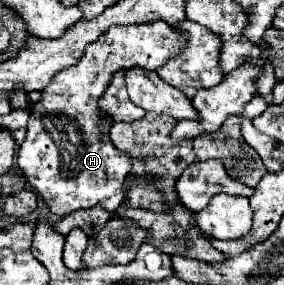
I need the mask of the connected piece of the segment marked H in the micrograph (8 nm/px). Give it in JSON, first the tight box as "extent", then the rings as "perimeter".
{"extent":[18,22,186,216],"perimeter":[[[150,22],[150,24],[128,24],[128,26],[110,26],[98,42],[92,42],[78,64],[62,70],[52,78],[52,82],[44,88],[42,100],[34,104],[30,120],[28,120],[28,132],[24,142],[18,148],[18,166],[22,168],[28,184],[32,190],[48,204],[52,214],[66,216],[80,208],[92,208],[96,204],[104,206],[108,212],[114,212],[124,202],[124,178],[128,176],[128,170],[132,170],[132,162],[128,162],[128,154],[122,150],[116,150],[112,142],[108,140],[108,128],[110,124],[104,124],[104,120],[98,114],[98,100],[108,88],[108,82],[112,80],[112,74],[116,74],[122,68],[140,66],[144,70],[158,70],[168,58],[182,52],[186,38],[178,34],[172,26],[166,22]]]}

